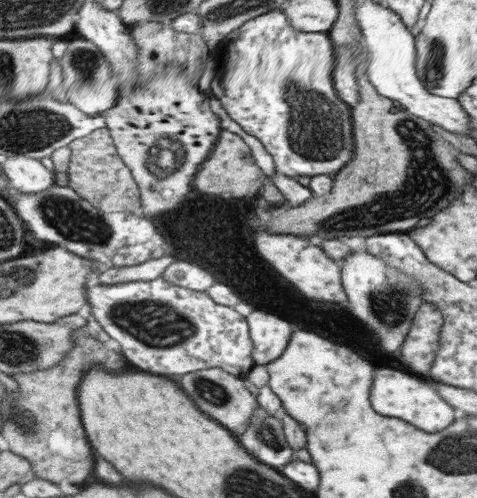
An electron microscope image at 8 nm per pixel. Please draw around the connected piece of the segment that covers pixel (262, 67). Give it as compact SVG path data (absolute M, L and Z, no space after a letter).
M275 9L252 18L237 28L235 32L229 32L218 44L218 71L215 74L215 79L211 81L211 97L219 101L221 108L227 112L227 116L235 120L243 132L251 133L260 140L261 144L272 155L276 172L289 176L289 178L295 178L295 176L333 176L334 173L343 167L343 162L349 162L349 158L351 158L349 110L347 110L347 106L343 104L340 98L335 98L335 92L331 88L331 64L333 64L333 60L331 60L331 41L327 33L301 32L295 30L288 23L288 17L285 16L285 13L281 9Z

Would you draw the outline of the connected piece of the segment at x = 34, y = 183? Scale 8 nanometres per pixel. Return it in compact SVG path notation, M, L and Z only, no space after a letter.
M21 154L7 156L1 170L8 186L23 194L35 194L55 183L54 174L51 174L39 160L25 158Z

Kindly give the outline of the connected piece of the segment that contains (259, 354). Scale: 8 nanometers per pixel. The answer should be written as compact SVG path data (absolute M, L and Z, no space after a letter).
M254 309L246 317L253 342L253 365L267 364L277 358L293 332L293 324L281 320L277 315Z

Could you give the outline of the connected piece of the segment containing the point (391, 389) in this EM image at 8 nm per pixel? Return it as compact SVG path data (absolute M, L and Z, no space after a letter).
M391 368L377 370L377 384L373 384L373 408L377 408L381 416L405 420L427 434L443 431L453 422L453 407L444 399L425 378L417 380Z

